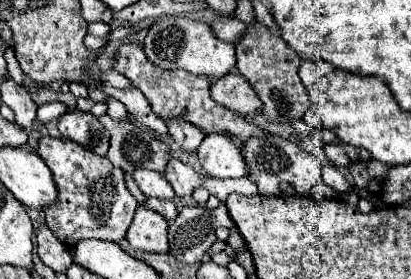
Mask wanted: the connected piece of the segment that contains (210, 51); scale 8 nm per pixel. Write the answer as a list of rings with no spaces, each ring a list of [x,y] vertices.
[[[168,17],[156,21],[146,35],[144,53],[154,65],[162,69],[184,69],[188,73],[206,75],[210,79],[220,79],[226,73],[234,71],[236,67],[236,55],[232,43],[216,39],[206,23],[188,21],[184,17]]]

